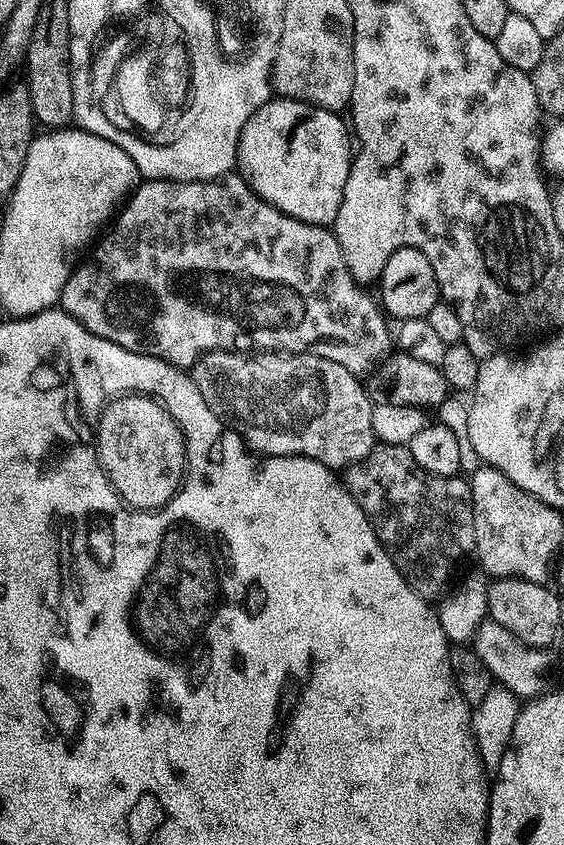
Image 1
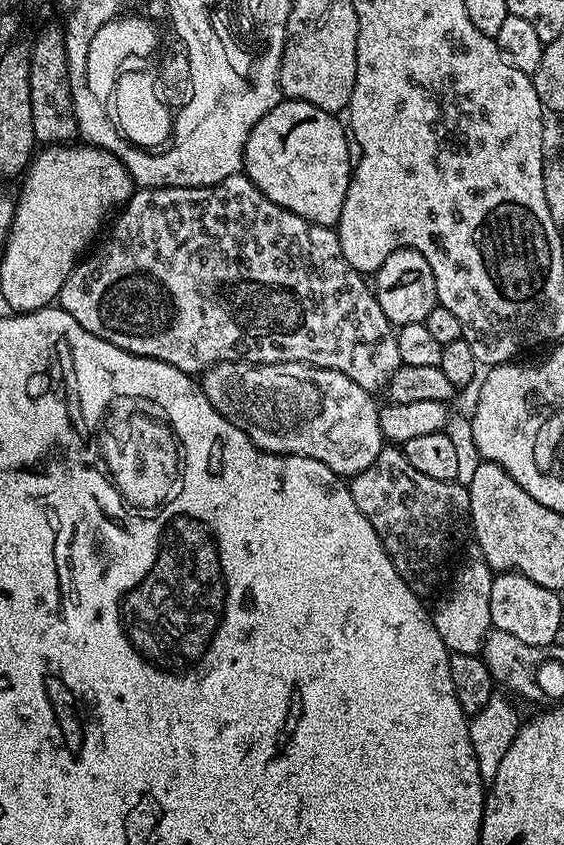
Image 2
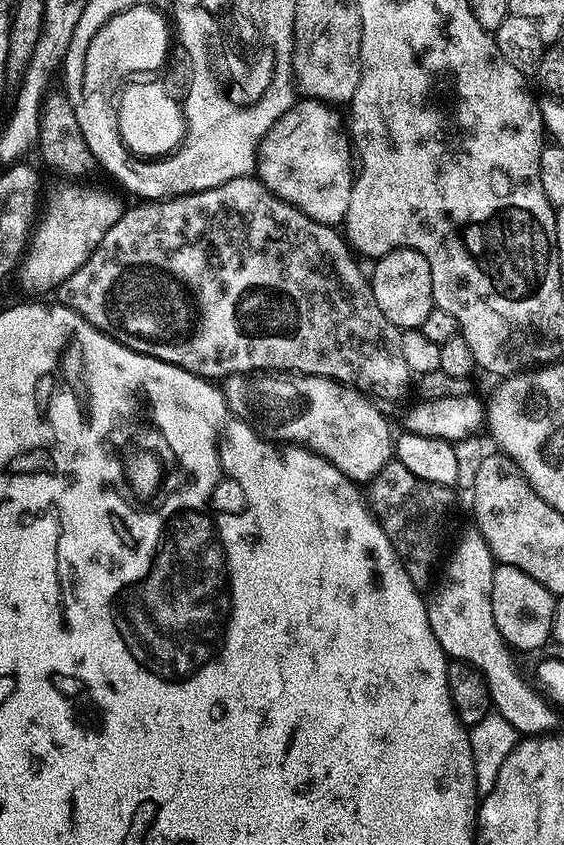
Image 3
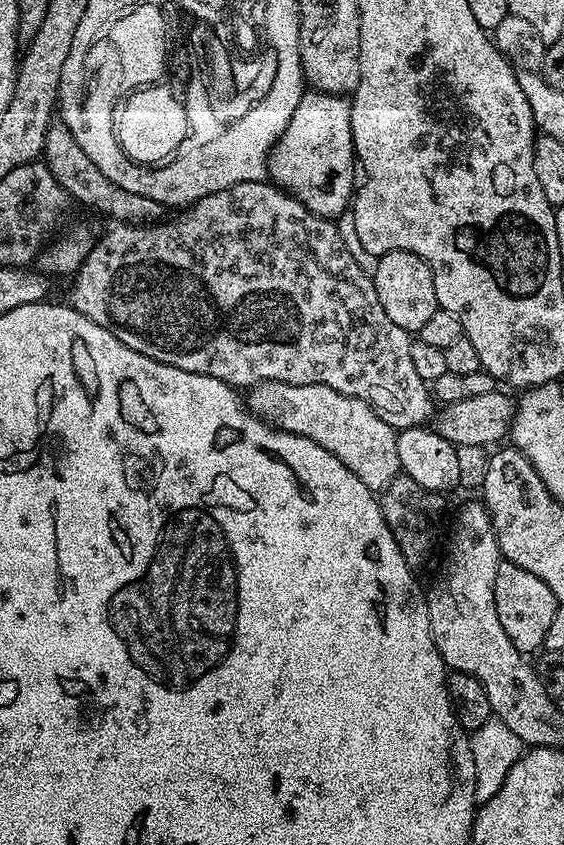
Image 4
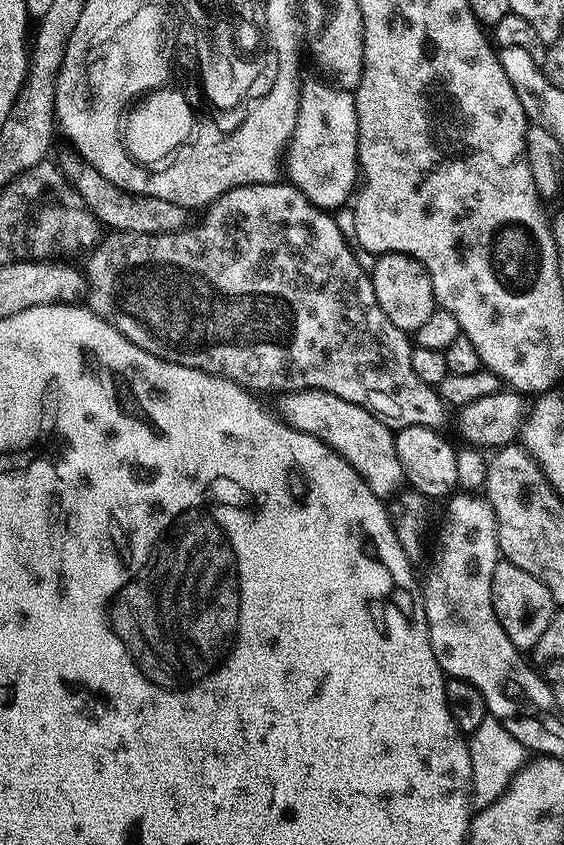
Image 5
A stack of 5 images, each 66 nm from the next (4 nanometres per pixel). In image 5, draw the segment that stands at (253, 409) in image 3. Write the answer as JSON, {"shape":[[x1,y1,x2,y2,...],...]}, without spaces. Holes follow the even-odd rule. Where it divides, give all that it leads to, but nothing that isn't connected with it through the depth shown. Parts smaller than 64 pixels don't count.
{"shape":[[285,392,279,400,278,412,284,422,299,432,318,438,323,444,330,445,342,458,346,458,368,483,370,490,374,490,377,498,391,501,405,487,393,429,381,422,374,413,329,392]]}

